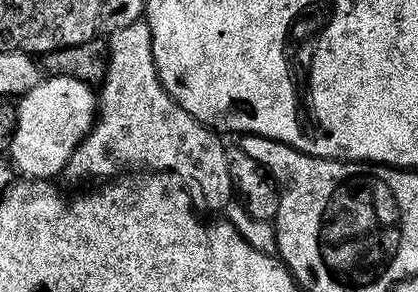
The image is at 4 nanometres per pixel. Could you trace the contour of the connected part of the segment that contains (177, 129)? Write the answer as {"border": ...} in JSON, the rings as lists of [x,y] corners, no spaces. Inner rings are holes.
{"border":[[[143,21],[136,25],[128,25],[128,29],[120,29],[113,32],[109,36],[108,46],[110,48],[110,68],[106,70],[106,81],[100,87],[100,106],[98,109],[98,118],[94,128],[90,131],[90,136],[86,138],[82,144],[74,151],[74,155],[68,161],[64,175],[70,178],[74,183],[90,183],[93,179],[102,179],[101,181],[113,181],[127,173],[137,172],[139,169],[151,171],[171,171],[174,175],[179,175],[187,184],[196,186],[202,190],[202,195],[206,198],[206,203],[214,211],[222,211],[230,202],[235,202],[234,186],[232,185],[232,173],[228,173],[228,147],[222,144],[223,136],[219,132],[205,127],[200,121],[196,121],[196,117],[192,117],[192,113],[188,113],[184,108],[176,102],[164,89],[164,85],[158,76],[158,66],[154,60],[154,46],[152,45],[152,29],[149,23]]]}

